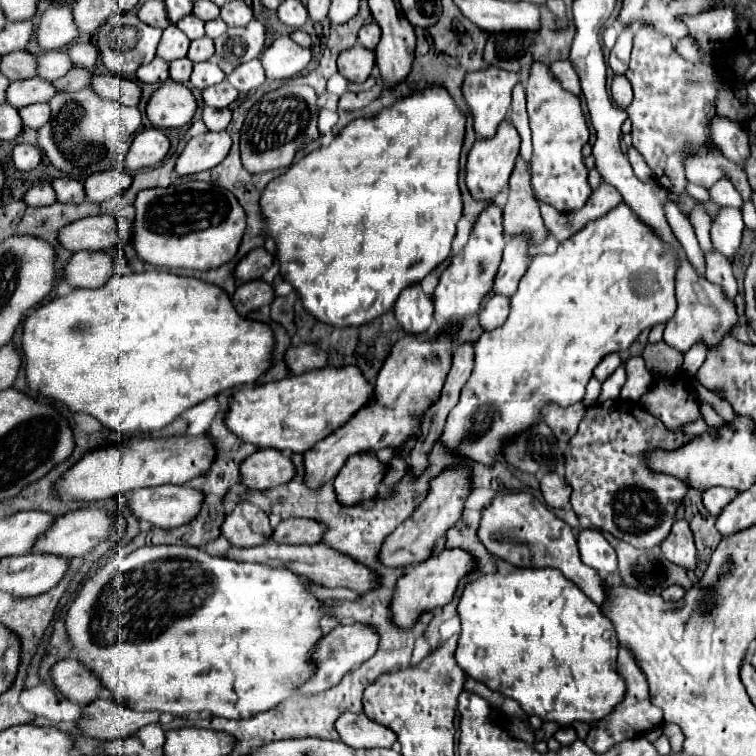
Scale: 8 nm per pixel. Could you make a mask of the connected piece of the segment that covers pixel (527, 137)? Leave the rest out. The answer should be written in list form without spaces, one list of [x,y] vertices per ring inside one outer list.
[[[517,84],[513,90],[513,104],[511,104],[509,120],[513,122],[513,126],[517,128],[521,136],[521,156],[529,164],[531,162],[531,130],[529,130],[527,110],[525,110],[525,90],[521,84]]]

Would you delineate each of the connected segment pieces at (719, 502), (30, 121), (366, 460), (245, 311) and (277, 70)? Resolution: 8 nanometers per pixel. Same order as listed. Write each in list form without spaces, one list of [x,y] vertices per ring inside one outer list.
[[[715,486],[715,488],[709,488],[703,492],[703,504],[705,508],[717,516],[721,514],[721,510],[733,502],[733,498],[737,498],[737,494],[741,494],[739,490],[733,490],[733,488],[723,488],[723,486]]]
[[[47,102],[45,104],[29,104],[29,106],[25,106],[25,108],[19,110],[19,116],[21,116],[25,128],[39,130],[49,120],[49,116],[51,116],[49,104]]]
[[[355,454],[345,462],[333,480],[337,500],[345,506],[355,506],[373,500],[381,490],[385,464],[373,454]]]
[[[251,280],[251,282],[241,284],[241,286],[235,290],[235,294],[231,296],[235,310],[237,310],[241,316],[249,316],[253,310],[259,310],[261,306],[271,304],[273,298],[275,298],[275,294],[273,294],[271,286],[267,286],[267,284],[261,282],[261,280]]]
[[[289,36],[277,38],[263,54],[261,64],[269,80],[285,80],[299,74],[311,60],[311,50],[295,44]]]

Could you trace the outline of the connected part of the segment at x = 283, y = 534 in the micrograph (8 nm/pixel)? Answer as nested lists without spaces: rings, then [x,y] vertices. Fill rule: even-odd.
[[[289,518],[289,520],[281,520],[271,534],[271,540],[279,542],[279,544],[319,544],[321,542],[321,534],[323,534],[323,526],[315,520],[307,520],[307,518]]]

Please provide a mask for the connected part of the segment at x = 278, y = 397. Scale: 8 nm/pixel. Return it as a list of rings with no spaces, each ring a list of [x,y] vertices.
[[[325,366],[259,386],[243,386],[229,400],[225,426],[229,426],[237,438],[257,448],[275,448],[279,452],[303,454],[327,438],[335,428],[343,426],[371,398],[373,386],[363,378],[357,366]]]

